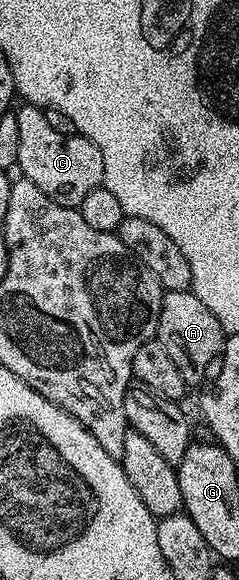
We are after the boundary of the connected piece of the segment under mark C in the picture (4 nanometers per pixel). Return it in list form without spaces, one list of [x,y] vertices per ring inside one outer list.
[[[22,105],[22,110],[16,111],[17,123],[19,124],[19,156],[17,157],[17,166],[24,177],[30,178],[55,204],[60,206],[80,207],[83,196],[91,192],[95,187],[102,185],[105,180],[103,172],[103,156],[99,153],[99,148],[91,144],[91,140],[81,137],[75,133],[71,136],[63,136],[63,132],[55,132],[51,124],[47,124],[45,110],[39,106]]]

